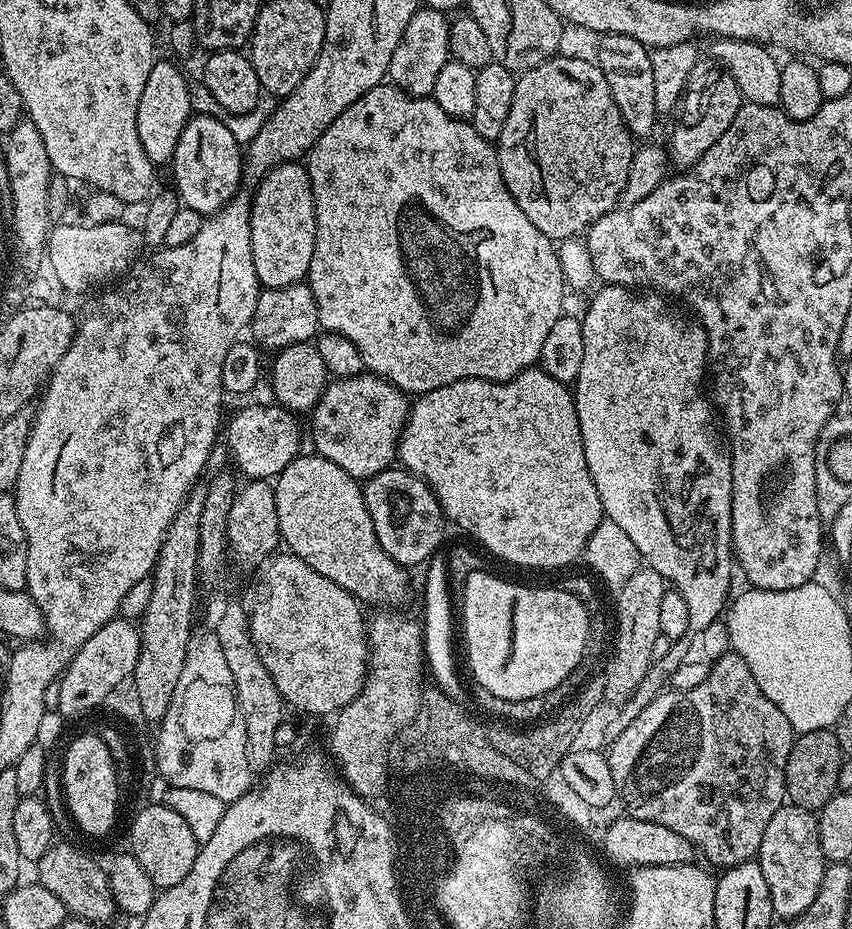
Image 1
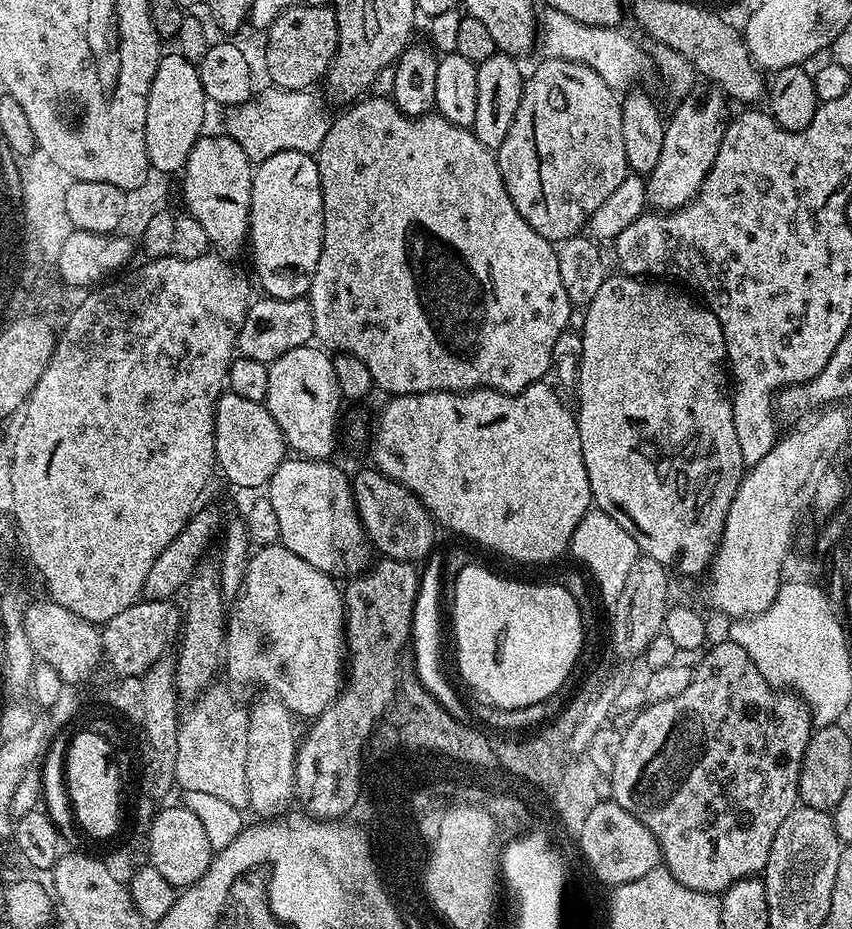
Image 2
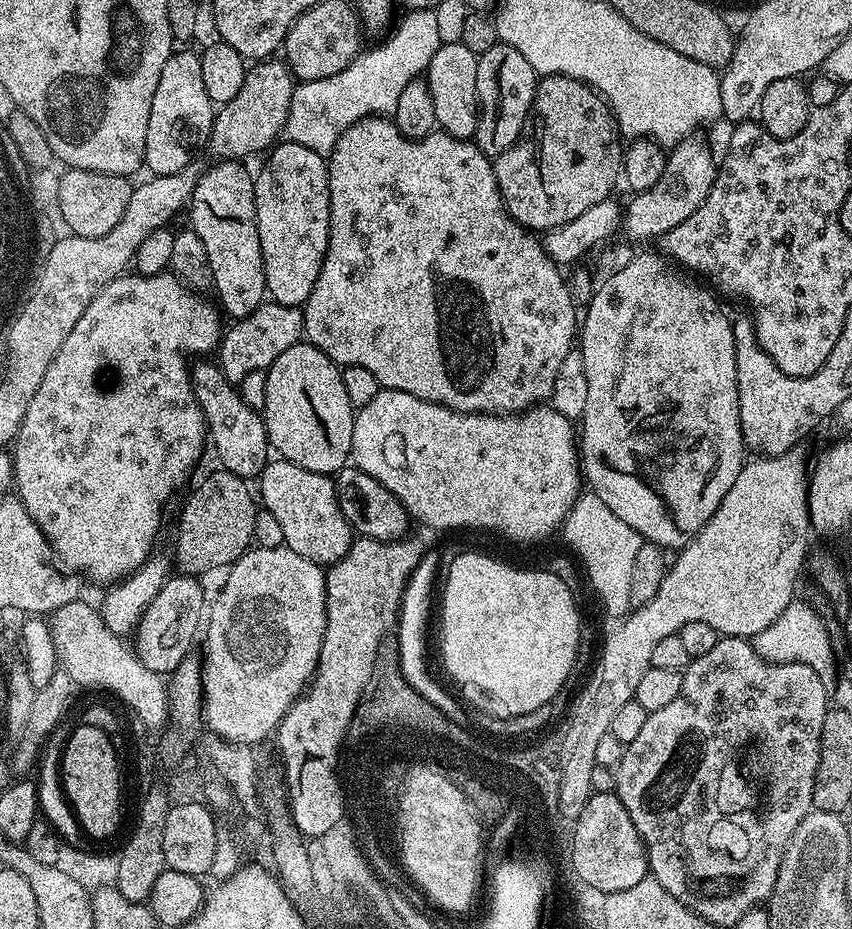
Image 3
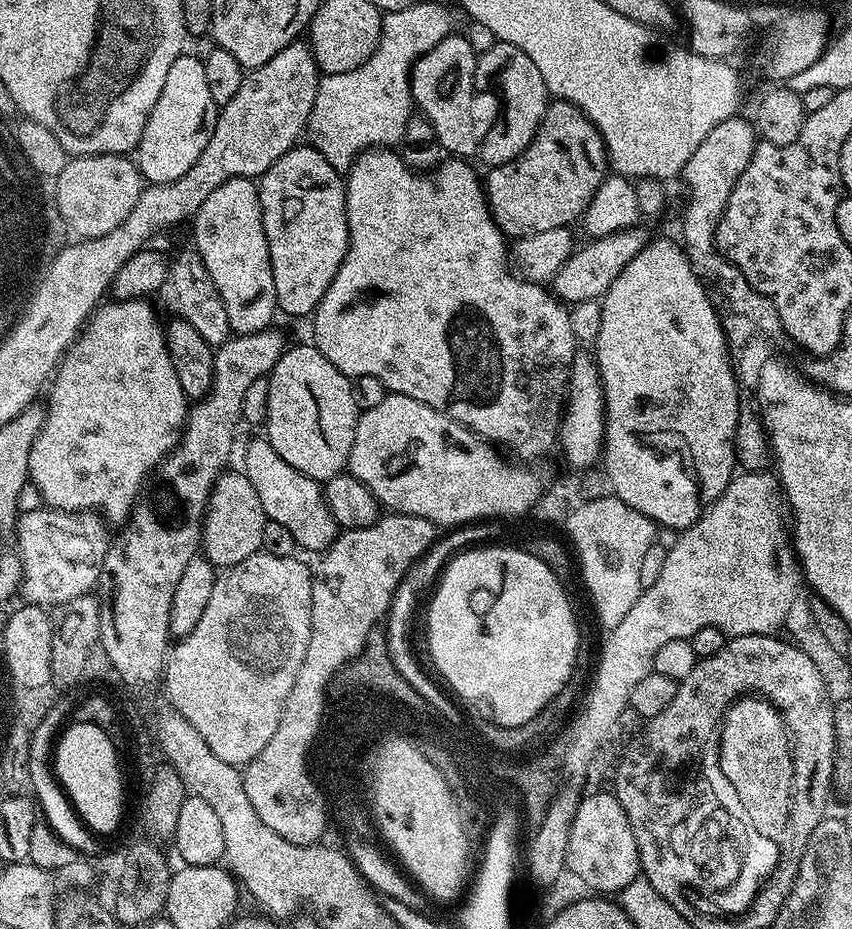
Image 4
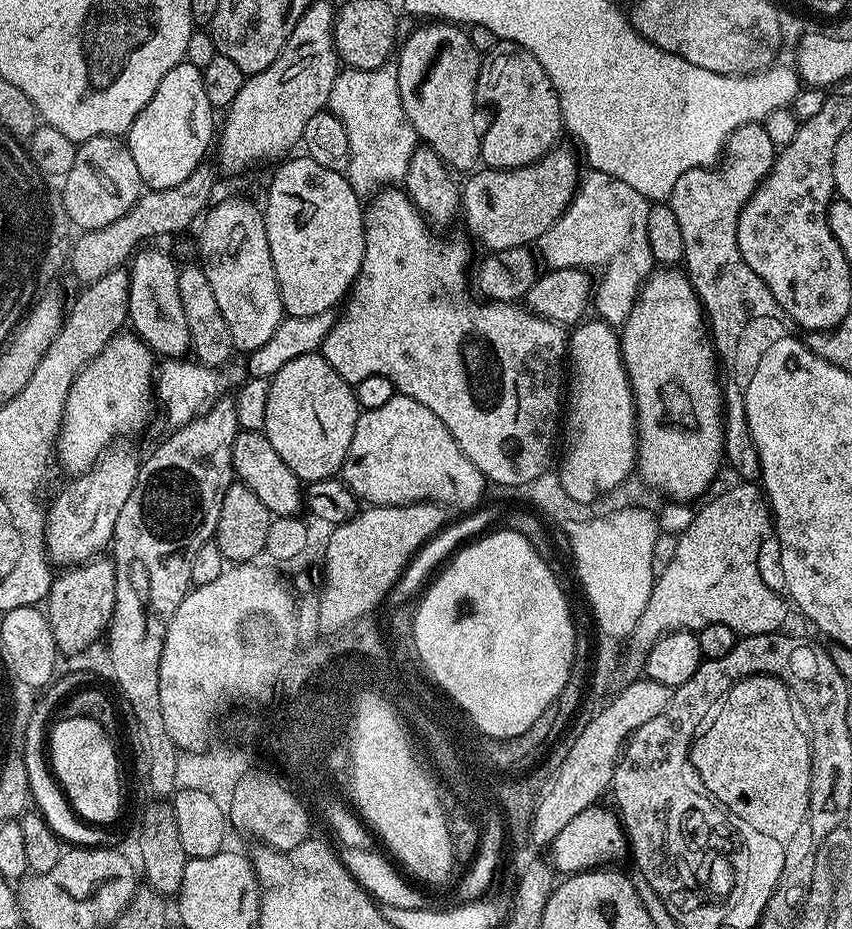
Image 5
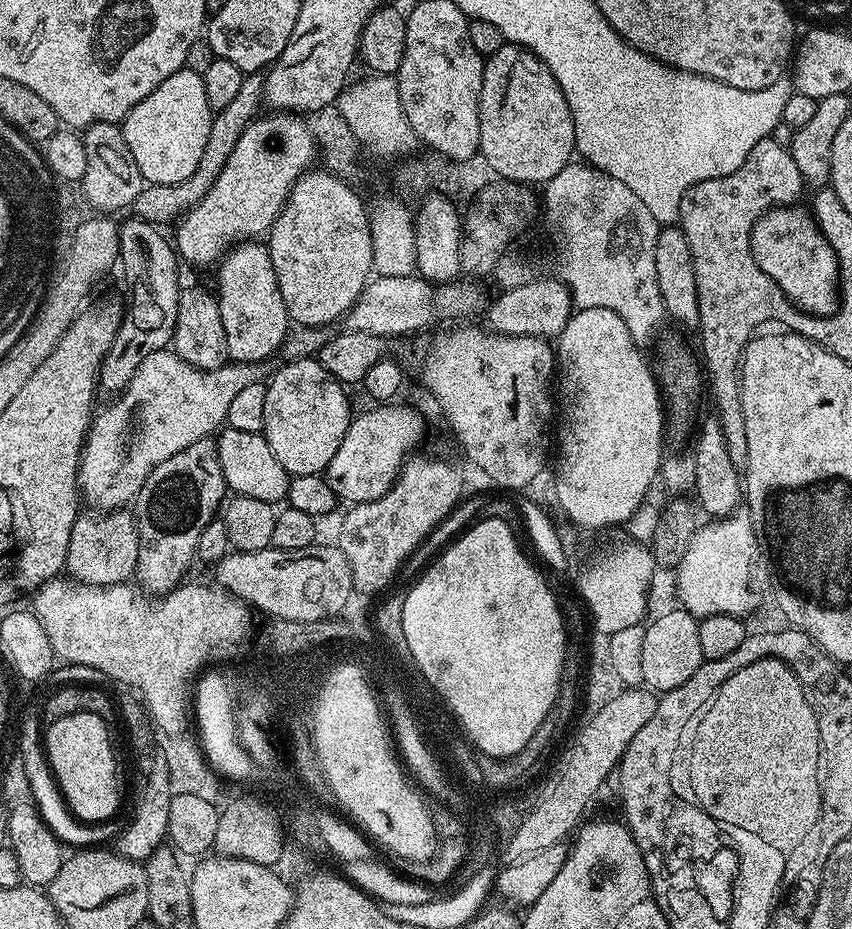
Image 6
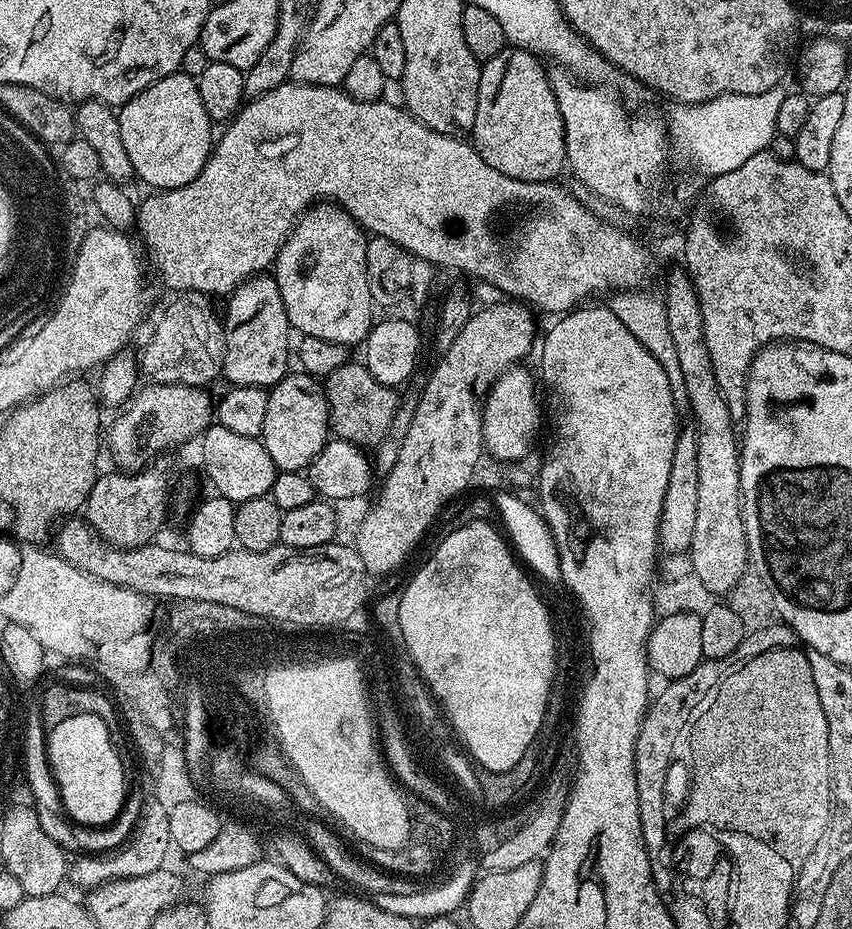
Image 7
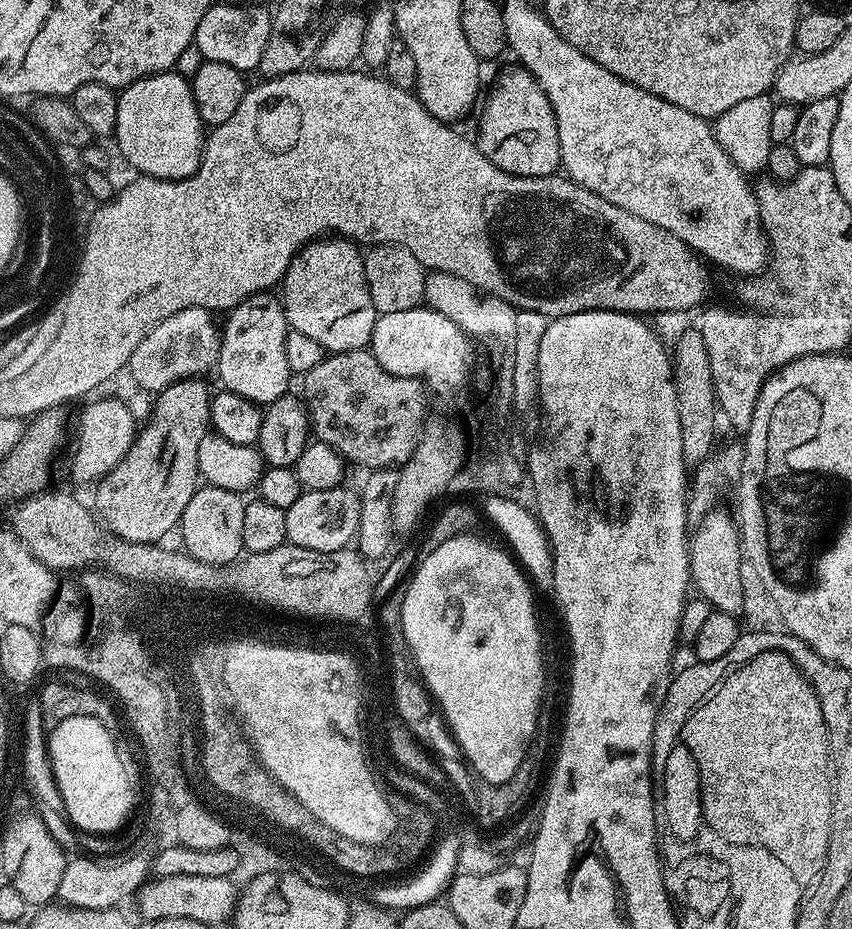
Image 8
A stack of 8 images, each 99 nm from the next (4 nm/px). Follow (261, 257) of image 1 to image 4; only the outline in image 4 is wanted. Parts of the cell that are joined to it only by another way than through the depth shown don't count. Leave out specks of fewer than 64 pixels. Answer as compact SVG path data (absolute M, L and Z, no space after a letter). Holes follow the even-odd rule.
M297 146L291 148L270 170L258 178L260 205L262 206L262 226L266 230L266 246L270 250L270 266L274 274L274 294L276 307L288 316L311 317L322 294L334 282L338 266L348 253L348 223L346 222L345 177L326 162L326 158L316 148Z

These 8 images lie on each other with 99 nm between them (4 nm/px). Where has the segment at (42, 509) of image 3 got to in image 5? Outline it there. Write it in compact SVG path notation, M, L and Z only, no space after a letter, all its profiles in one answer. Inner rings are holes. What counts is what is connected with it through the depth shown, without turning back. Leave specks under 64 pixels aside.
M121 331L88 364L74 382L66 402L64 424L55 451L58 464L72 474L91 472L96 461L113 447L115 436L140 432L148 424L154 408L154 377L157 357L139 336Z

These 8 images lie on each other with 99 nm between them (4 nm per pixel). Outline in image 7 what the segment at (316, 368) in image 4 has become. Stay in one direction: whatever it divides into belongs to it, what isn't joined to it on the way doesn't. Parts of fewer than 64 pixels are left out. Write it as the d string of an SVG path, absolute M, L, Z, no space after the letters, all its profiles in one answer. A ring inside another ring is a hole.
M303 370L289 371L288 375L272 385L268 393L266 423L262 425L259 437L266 446L266 454L274 458L274 466L281 472L304 472L329 439L325 385Z

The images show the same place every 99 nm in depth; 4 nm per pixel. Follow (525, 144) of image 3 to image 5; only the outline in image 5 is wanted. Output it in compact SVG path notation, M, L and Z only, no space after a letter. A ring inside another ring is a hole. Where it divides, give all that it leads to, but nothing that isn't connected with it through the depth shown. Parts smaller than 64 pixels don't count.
M557 146L547 152L541 160L535 160L533 164L527 164L521 168L484 166L473 171L465 179L469 180L462 184L462 220L464 218L464 224L468 227L469 234L467 235L477 245L478 243L485 244L489 253L535 245L537 240L542 238L542 234L558 222L560 216L568 208L568 204L575 197L577 185L582 177L582 169L580 170L581 161L577 153L573 152L563 146Z

